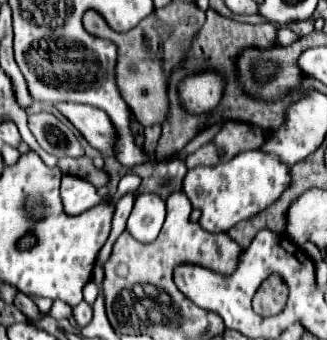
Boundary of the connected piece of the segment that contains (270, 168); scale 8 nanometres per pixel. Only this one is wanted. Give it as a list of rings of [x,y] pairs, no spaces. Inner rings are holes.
[[[249,151],[215,167],[189,169],[183,181],[183,191],[189,195],[191,205],[201,211],[198,221],[201,227],[211,233],[223,233],[239,221],[251,219],[251,215],[257,215],[263,207],[275,203],[289,183],[291,175],[287,163],[265,151]]]

